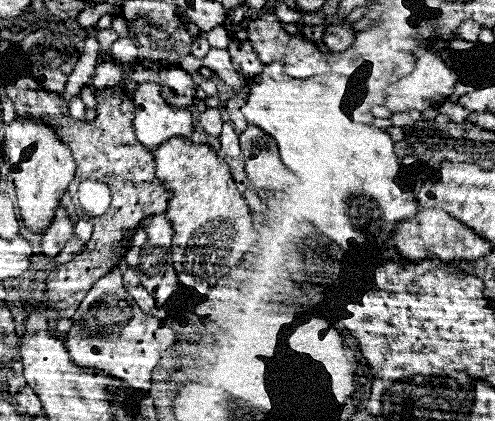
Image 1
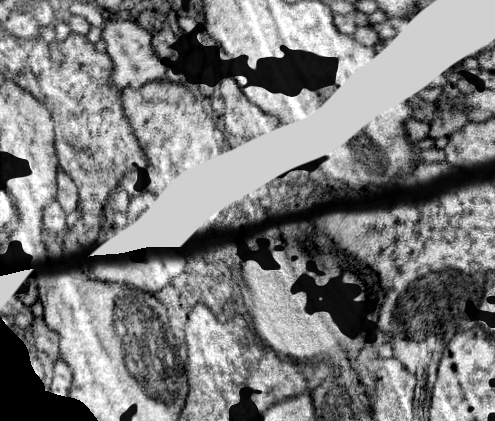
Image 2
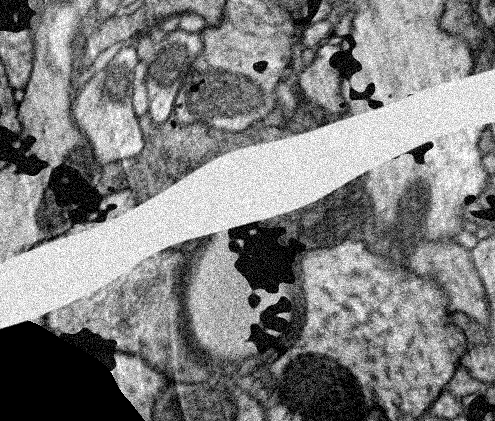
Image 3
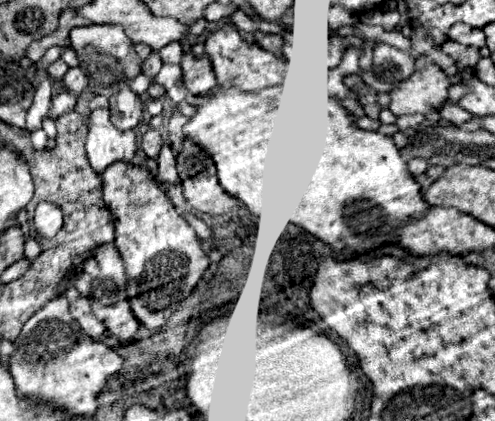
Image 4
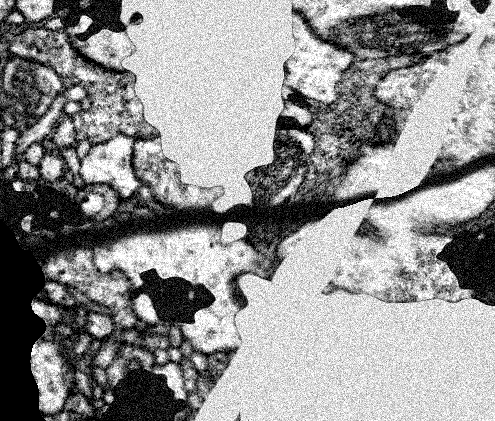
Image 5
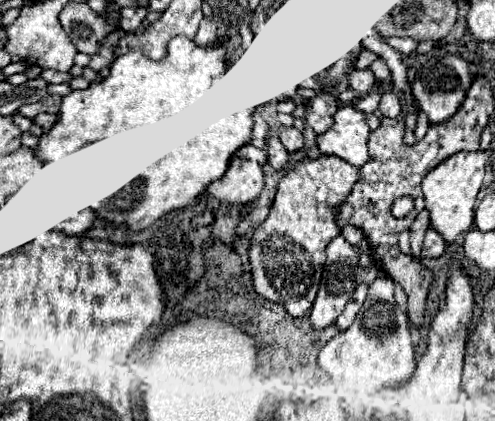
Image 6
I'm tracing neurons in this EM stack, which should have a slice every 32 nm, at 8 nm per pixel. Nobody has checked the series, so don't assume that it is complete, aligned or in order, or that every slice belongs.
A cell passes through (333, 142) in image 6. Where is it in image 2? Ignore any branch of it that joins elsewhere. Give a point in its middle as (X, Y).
(128, 46)

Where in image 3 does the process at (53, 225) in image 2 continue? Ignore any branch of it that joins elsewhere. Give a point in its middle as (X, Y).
(108, 1)

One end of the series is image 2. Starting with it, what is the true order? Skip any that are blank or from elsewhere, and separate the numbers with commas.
2, 3, 6, 5, 1, 4

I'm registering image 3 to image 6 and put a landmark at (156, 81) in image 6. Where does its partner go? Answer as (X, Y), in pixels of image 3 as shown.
(424, 50)

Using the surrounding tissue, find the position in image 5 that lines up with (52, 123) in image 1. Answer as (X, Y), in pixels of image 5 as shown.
(80, 65)

